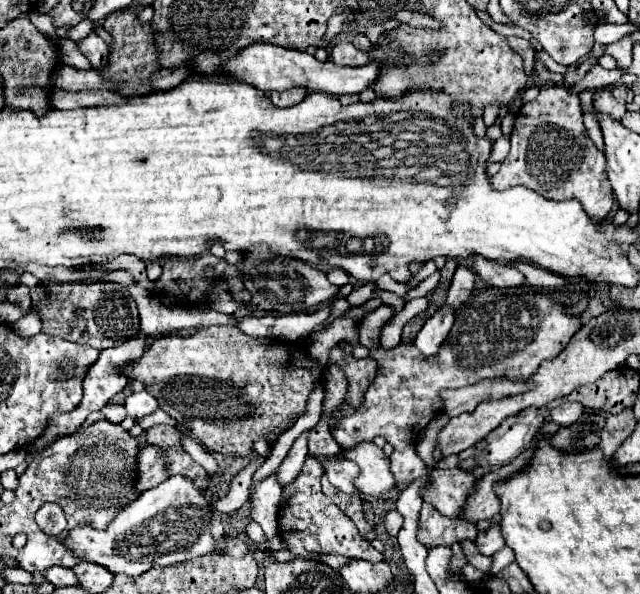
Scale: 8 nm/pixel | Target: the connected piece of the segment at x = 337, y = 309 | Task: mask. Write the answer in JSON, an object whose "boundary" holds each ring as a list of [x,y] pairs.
{"boundary":[[[336,298],[336,300],[332,302],[332,314],[330,314],[330,318],[328,318],[326,322],[332,322],[334,318],[338,318],[338,316],[346,314],[350,308],[352,308],[352,306],[348,304],[348,300],[346,300],[346,298]]]}

